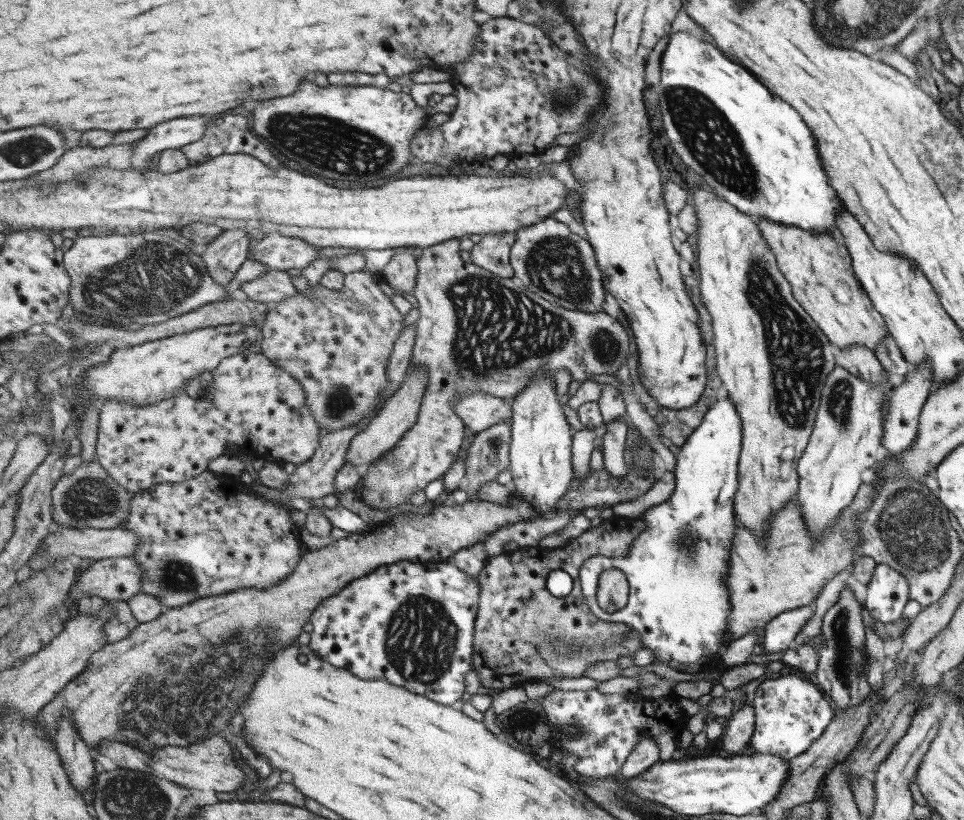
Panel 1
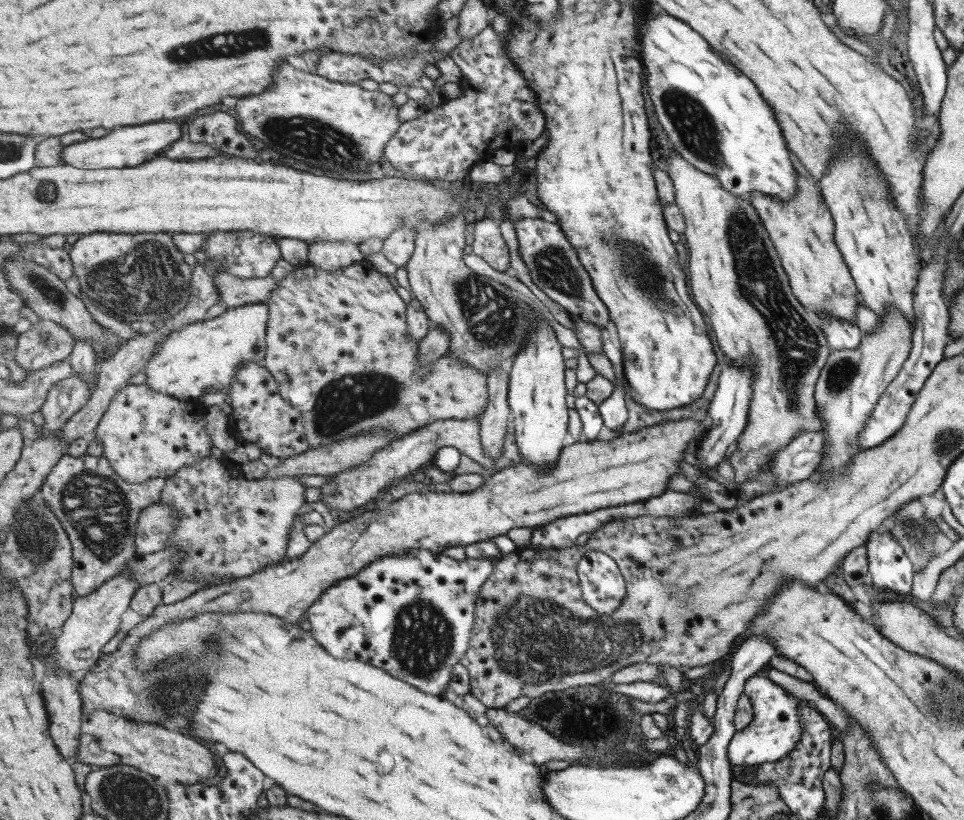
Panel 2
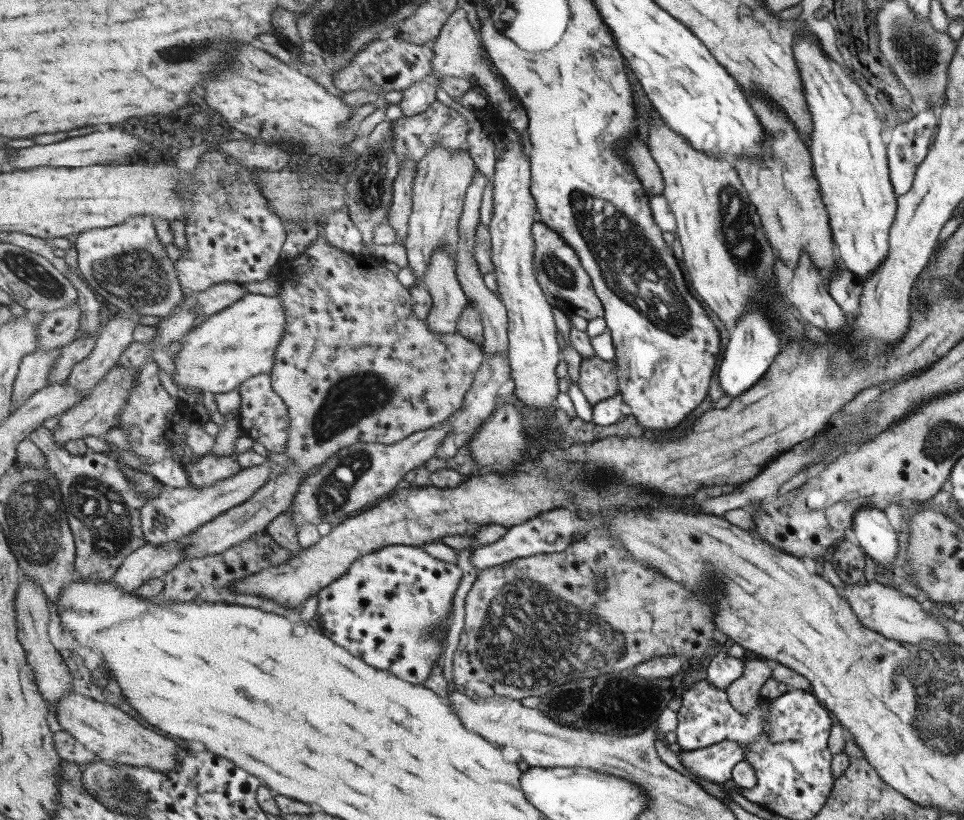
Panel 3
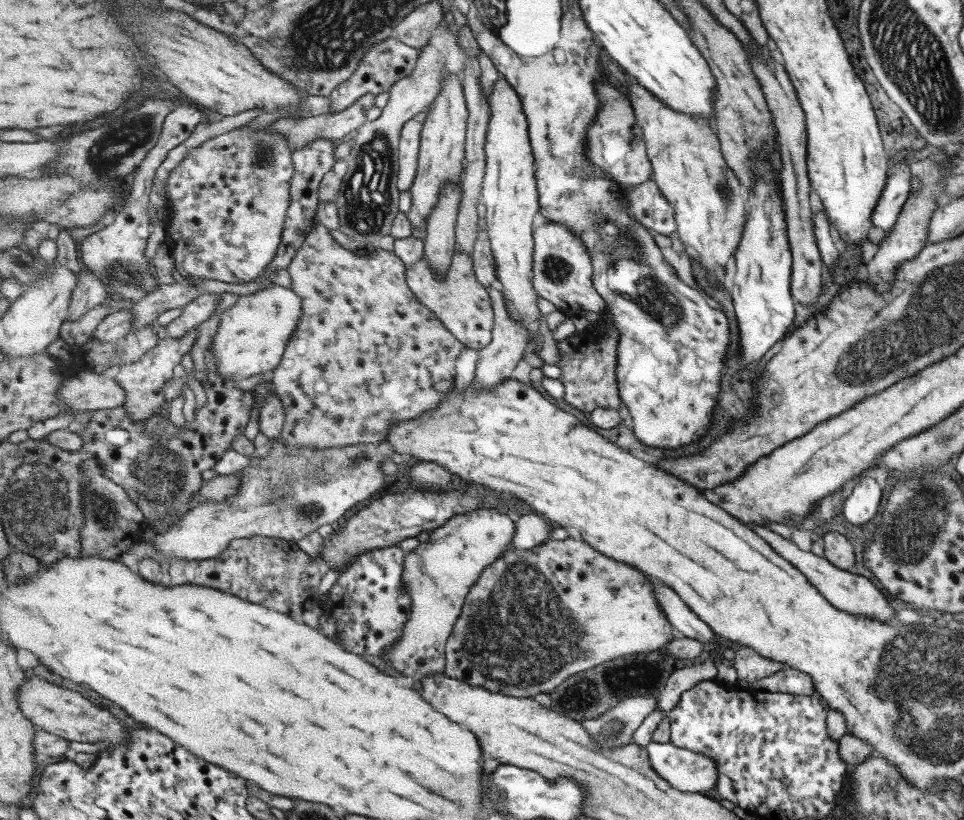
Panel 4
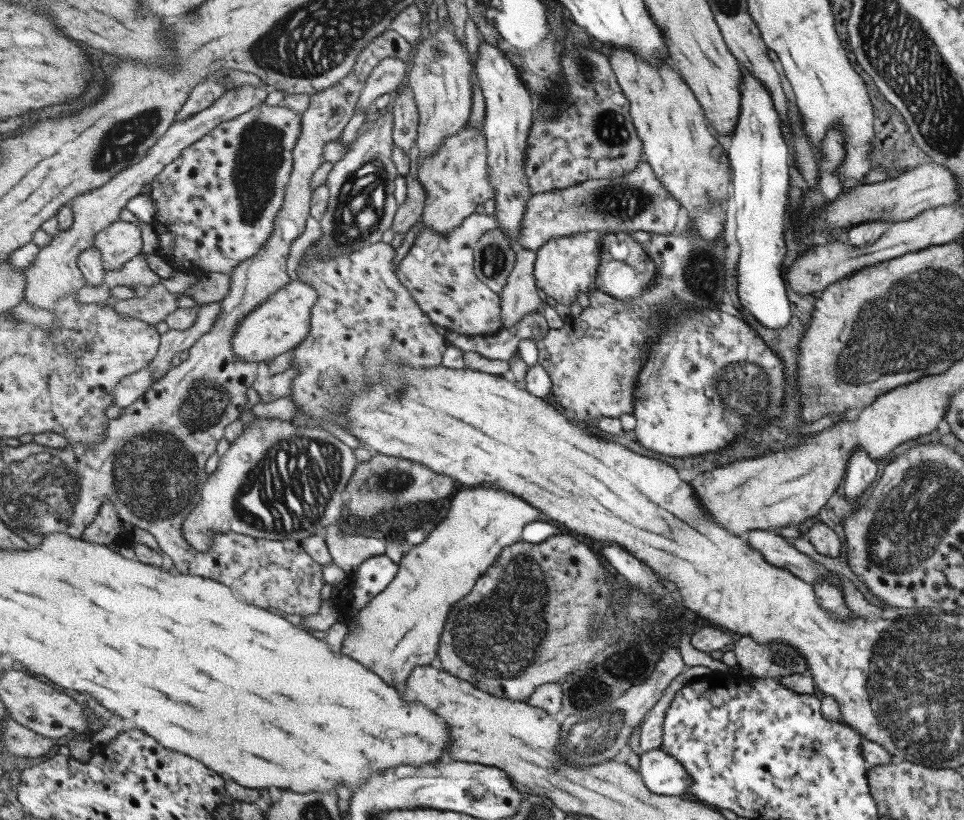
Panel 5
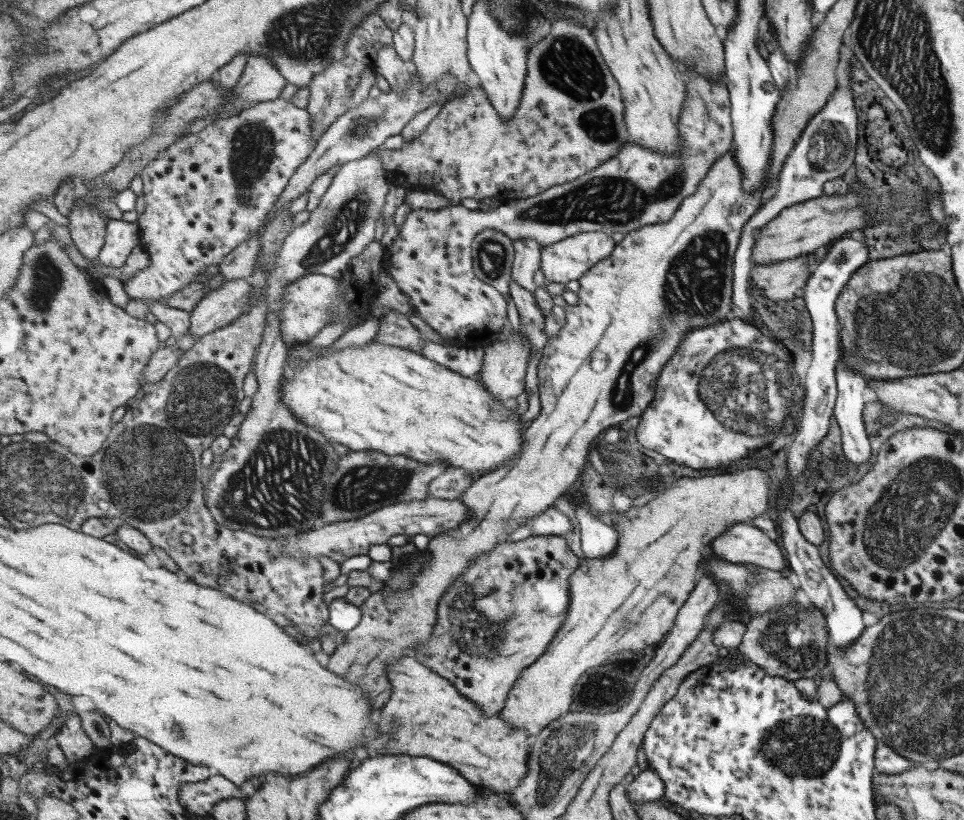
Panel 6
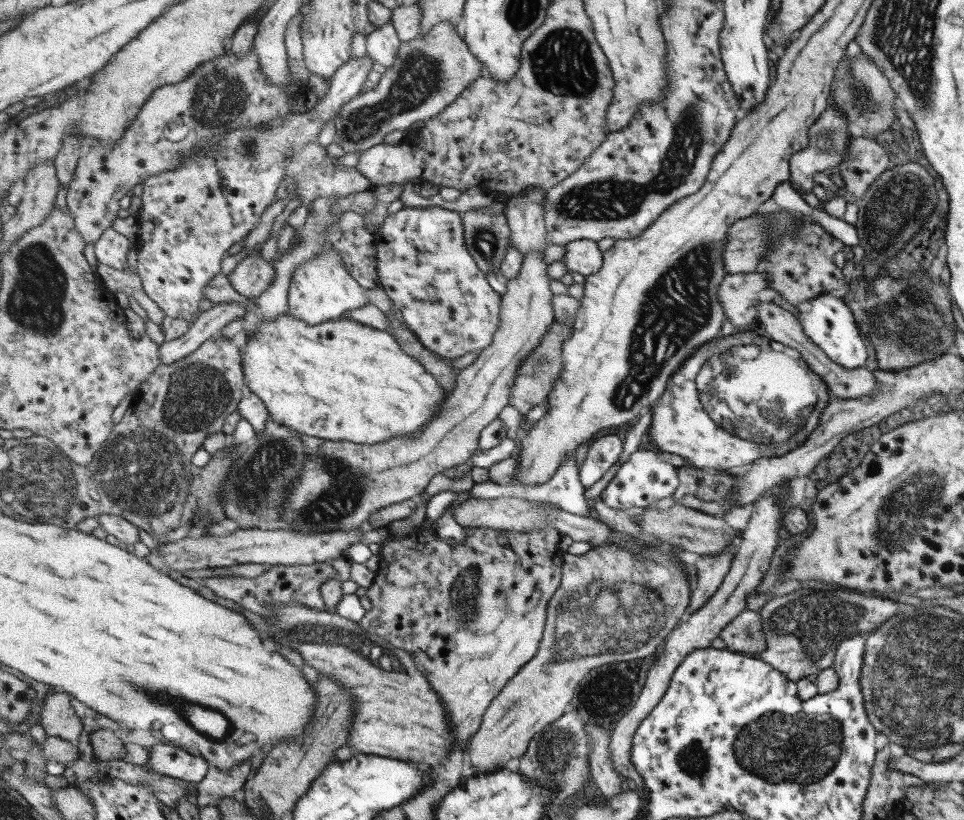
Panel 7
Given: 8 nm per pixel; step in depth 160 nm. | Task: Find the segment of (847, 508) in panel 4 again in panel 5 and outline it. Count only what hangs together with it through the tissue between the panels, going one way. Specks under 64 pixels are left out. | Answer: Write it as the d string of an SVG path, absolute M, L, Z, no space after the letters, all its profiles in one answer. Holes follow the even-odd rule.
M857 447L850 452L844 475L841 485L844 490L843 498L853 504L859 494L867 490L867 486L877 478L876 462L861 447Z

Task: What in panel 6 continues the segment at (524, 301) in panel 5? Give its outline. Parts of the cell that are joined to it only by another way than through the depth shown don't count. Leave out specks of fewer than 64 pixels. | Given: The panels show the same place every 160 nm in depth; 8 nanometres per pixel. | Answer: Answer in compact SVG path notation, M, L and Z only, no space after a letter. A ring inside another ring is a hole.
M532 238L514 240L516 257L512 271L512 281L521 284L525 290L532 293L538 290L535 284L535 272L542 266L542 247Z

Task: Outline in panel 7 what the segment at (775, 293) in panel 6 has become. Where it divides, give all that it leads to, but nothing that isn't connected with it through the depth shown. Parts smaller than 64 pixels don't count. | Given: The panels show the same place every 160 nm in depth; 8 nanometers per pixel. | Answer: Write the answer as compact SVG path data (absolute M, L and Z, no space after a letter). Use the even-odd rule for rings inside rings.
M763 272L731 274L723 278L723 282L717 288L717 301L723 309L725 321L732 324L736 330L744 331L747 324L756 321L757 310L755 310L755 304L761 302L759 301L758 291L767 289L771 289L771 285L769 285L767 274Z

